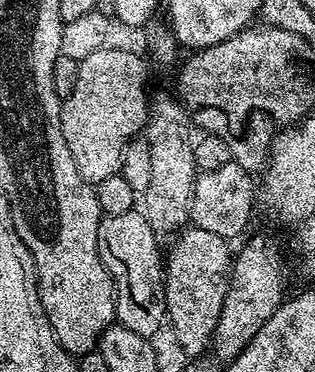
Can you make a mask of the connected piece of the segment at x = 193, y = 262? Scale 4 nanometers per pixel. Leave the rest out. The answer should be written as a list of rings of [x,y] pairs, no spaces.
[[[189,224],[175,235],[172,247],[167,247],[164,263],[164,303],[168,309],[167,325],[172,325],[172,334],[176,342],[188,353],[188,356],[199,356],[207,351],[219,313],[222,312],[223,300],[226,299],[228,282],[232,272],[233,251],[228,251],[229,243],[222,236],[213,232],[197,229]]]

